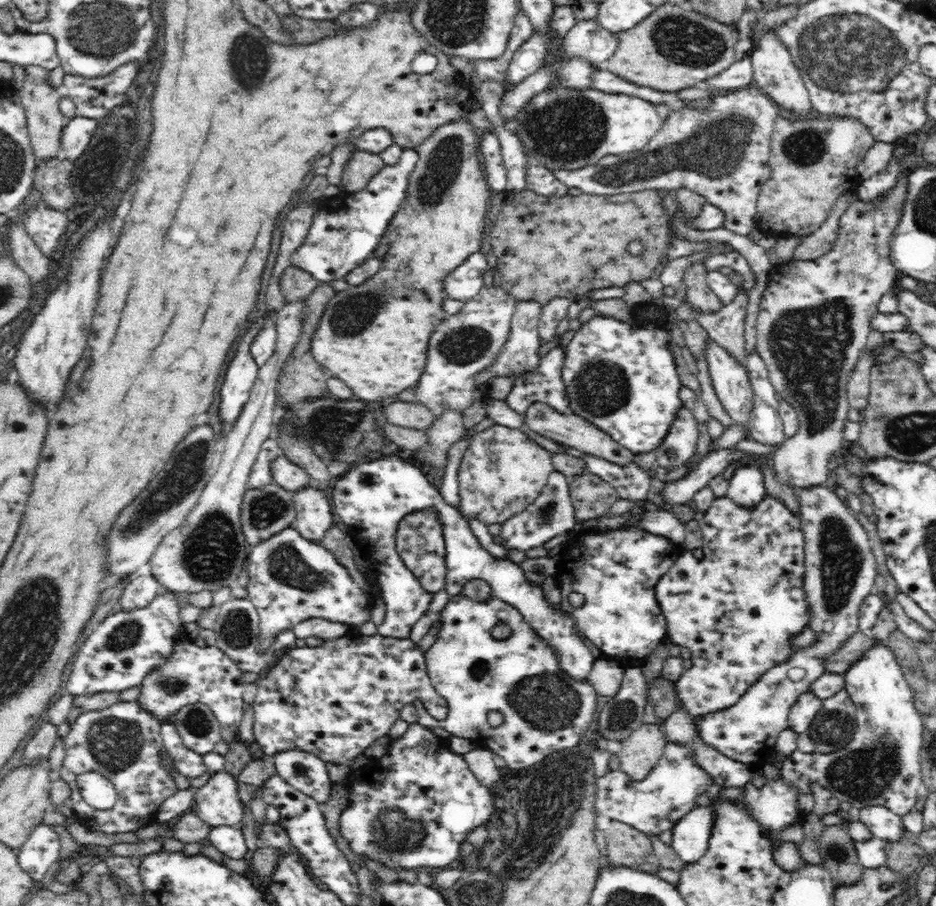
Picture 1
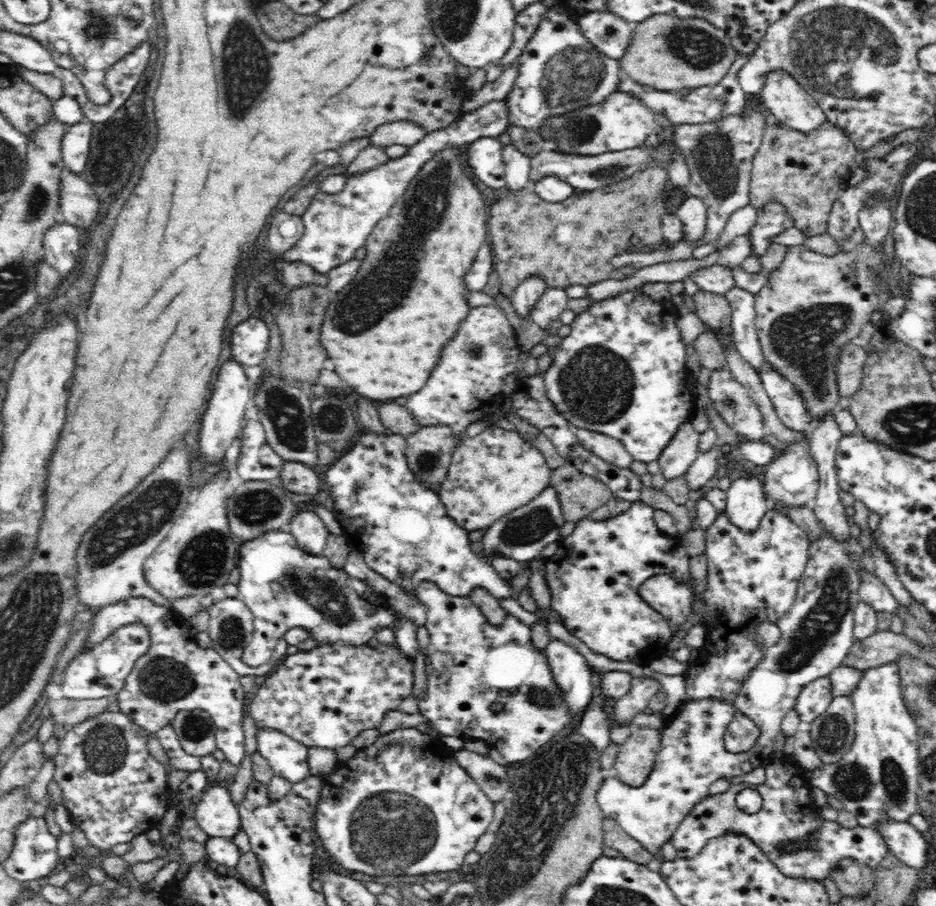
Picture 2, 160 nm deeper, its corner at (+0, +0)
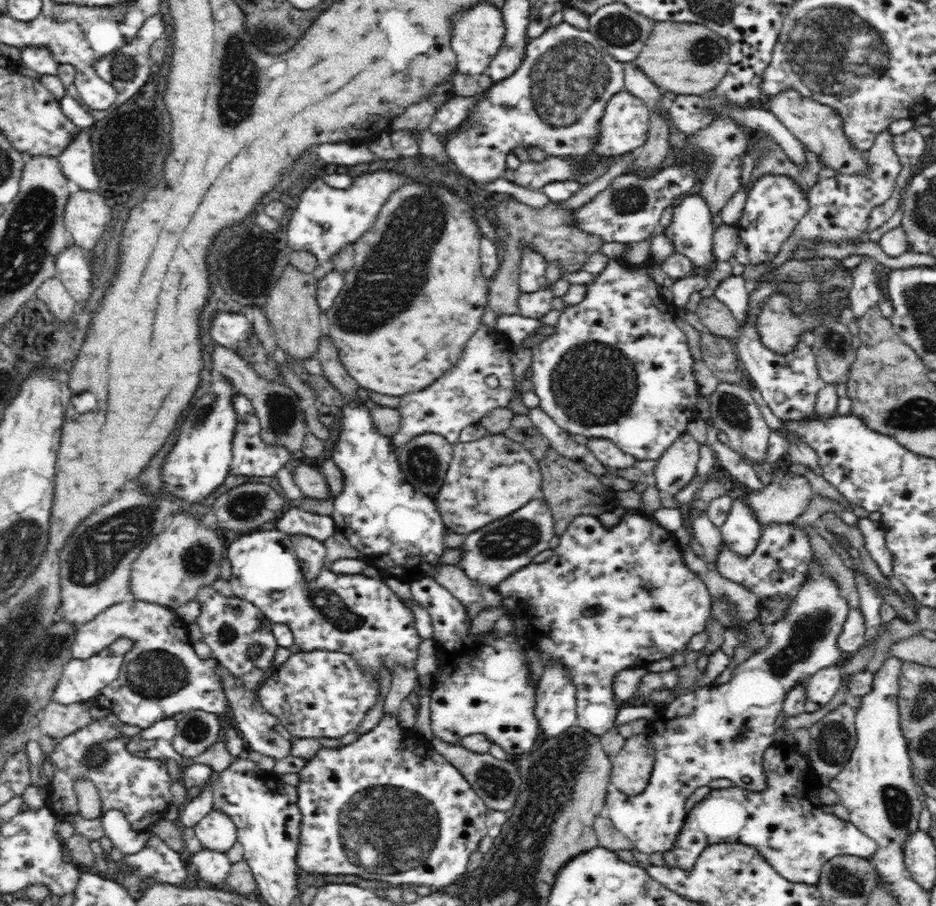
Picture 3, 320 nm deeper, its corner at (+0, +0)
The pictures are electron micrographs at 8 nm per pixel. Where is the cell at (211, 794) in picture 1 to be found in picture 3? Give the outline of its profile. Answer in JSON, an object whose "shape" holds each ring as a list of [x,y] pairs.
{"shape":[[[210,811],[193,828],[202,849],[226,854],[236,844],[236,825],[222,811]]]}

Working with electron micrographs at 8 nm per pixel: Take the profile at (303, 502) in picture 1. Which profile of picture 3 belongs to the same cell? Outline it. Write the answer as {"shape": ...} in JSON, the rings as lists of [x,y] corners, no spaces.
{"shape":[[[307,535],[292,536],[292,546],[308,580],[315,579],[327,566],[327,550],[323,542]]]}

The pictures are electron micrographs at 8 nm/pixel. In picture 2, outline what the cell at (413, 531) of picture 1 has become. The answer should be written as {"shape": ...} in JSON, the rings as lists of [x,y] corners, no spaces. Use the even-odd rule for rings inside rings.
{"shape":[[[422,581],[416,586],[413,595],[420,599],[420,602],[424,603],[424,606],[426,606],[427,621],[425,628],[430,636],[430,643],[425,652],[428,686],[424,700],[418,701],[419,713],[426,716],[426,718],[432,722],[440,735],[453,736],[465,741],[484,741],[491,748],[496,748],[496,750],[508,760],[508,764],[512,764],[512,762],[522,762],[522,760],[532,758],[532,756],[538,752],[540,746],[544,746],[546,742],[552,742],[552,740],[556,738],[556,734],[560,734],[560,732],[564,730],[564,726],[568,726],[568,724],[572,722],[572,718],[570,718],[570,714],[568,714],[567,703],[563,700],[562,691],[556,686],[555,679],[552,678],[551,667],[548,666],[548,659],[545,653],[536,648],[532,643],[531,626],[527,626],[527,624],[524,624],[519,618],[510,614],[505,615],[506,622],[502,622],[500,625],[493,626],[492,623],[488,624],[488,619],[483,614],[483,611],[475,604],[472,604],[468,596],[458,597],[446,594],[435,582]],[[492,704],[502,704],[501,710],[495,711],[490,709]]]}

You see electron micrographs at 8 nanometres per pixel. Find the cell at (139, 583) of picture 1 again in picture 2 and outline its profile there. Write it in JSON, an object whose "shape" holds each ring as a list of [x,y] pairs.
{"shape":[[[140,596],[109,604],[95,612],[92,627],[84,644],[80,646],[81,652],[95,647],[118,627],[128,626],[129,623],[142,623],[147,627],[151,646],[146,654],[136,660],[123,688],[114,696],[118,710],[129,715],[133,723],[153,734],[170,725],[180,711],[204,710],[216,721],[217,748],[225,754],[228,762],[239,766],[244,758],[246,744],[242,732],[246,711],[242,676],[214,649],[198,646],[195,640],[198,631],[192,627],[189,619],[172,608]]]}

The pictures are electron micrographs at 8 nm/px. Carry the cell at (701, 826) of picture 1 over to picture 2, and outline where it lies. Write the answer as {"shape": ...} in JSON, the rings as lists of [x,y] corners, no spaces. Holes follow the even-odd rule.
{"shape":[[[784,753],[778,761],[769,759],[764,769],[764,784],[744,782],[731,785],[720,794],[708,795],[692,808],[671,838],[678,859],[694,858],[713,838],[738,832],[752,839],[782,874],[822,882],[830,876],[832,867],[840,859],[851,858],[874,869],[888,854],[888,845],[878,831],[860,825],[846,828],[836,820],[826,820],[819,815],[820,807],[813,801],[813,786],[807,778],[807,772],[793,757]],[[744,788],[752,788],[762,797],[758,812],[746,813],[736,805],[736,794]]]}

